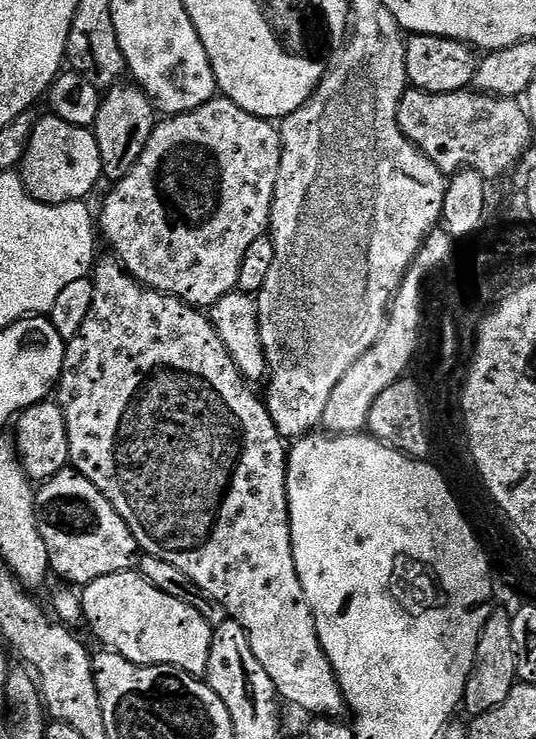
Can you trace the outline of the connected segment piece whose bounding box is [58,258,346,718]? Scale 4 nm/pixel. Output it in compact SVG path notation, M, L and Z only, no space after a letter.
M115 258L97 259L90 279L94 286L94 302L90 306L90 314L86 314L86 322L82 322L82 330L73 340L67 341L64 350L64 369L58 381L58 403L66 418L66 434L70 442L68 459L71 467L90 478L98 490L118 510L118 514L130 526L134 538L140 544L140 552L162 558L162 562L170 562L170 566L178 566L186 578L190 578L197 586L224 607L231 619L236 620L246 630L250 650L254 650L254 658L262 662L262 670L270 674L276 687L276 695L285 705L293 704L304 712L313 712L316 718L340 718L345 715L346 705L344 695L338 686L338 678L326 658L316 633L314 614L310 610L310 602L306 602L306 594L302 590L302 582L298 578L298 570L292 553L292 535L288 521L288 454L285 437L274 426L268 413L268 405L251 392L249 383L238 370L236 363L226 350L222 338L216 333L211 319L201 309L193 308L176 296L167 296L164 292L156 292L138 283Z

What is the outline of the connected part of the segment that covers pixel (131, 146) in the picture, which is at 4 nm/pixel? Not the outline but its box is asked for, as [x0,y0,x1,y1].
[92,82,158,184]

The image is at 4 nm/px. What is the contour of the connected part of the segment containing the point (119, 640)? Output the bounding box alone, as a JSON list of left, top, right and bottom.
[80,571,213,678]

